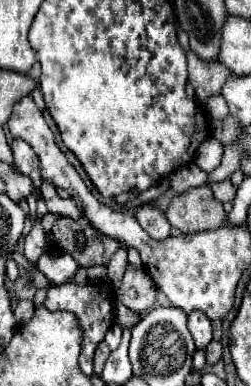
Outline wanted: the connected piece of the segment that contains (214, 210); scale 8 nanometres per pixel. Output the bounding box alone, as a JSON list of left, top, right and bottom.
[167,185,227,235]

